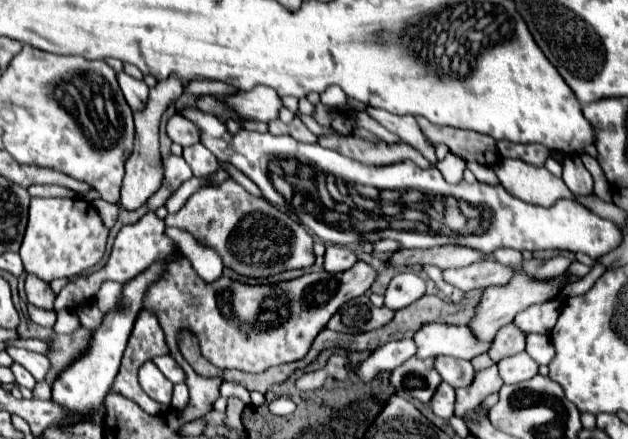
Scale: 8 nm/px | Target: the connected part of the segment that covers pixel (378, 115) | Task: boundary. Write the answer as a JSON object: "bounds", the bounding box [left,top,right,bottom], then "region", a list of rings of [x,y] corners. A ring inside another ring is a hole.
{"bounds":[366,106,436,164],"region":[[[366,106],[366,112],[368,112],[378,124],[382,124],[386,130],[398,134],[406,144],[418,148],[418,150],[430,160],[430,164],[436,164],[434,148],[426,142],[426,138],[424,138],[424,134],[422,134],[422,130],[418,128],[414,116],[396,116],[396,114],[390,114],[390,112],[386,112],[386,110],[378,110],[378,108],[372,108],[372,106]]]}

